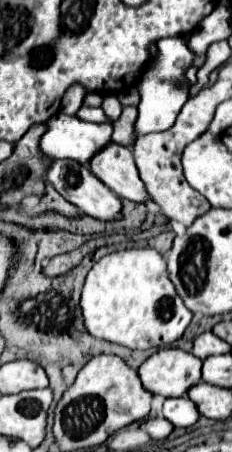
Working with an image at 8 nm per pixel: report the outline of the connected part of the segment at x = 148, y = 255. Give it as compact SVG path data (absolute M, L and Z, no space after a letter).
M150 246L116 250L100 258L86 276L80 308L92 336L132 350L168 346L184 334L192 320L192 312L188 312L168 280L164 256Z

